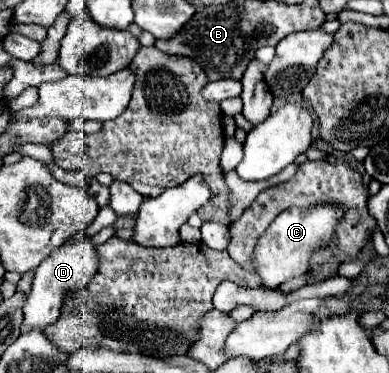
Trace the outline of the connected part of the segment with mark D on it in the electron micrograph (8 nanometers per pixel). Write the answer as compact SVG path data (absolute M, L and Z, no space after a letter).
M81 237L75 243L65 243L59 249L55 249L51 255L47 255L35 271L33 287L23 307L25 329L41 331L45 325L55 323L61 305L65 301L65 293L75 293L77 289L85 289L85 285L89 285L89 281L93 279L95 271L97 271L97 247L93 245L91 237Z

